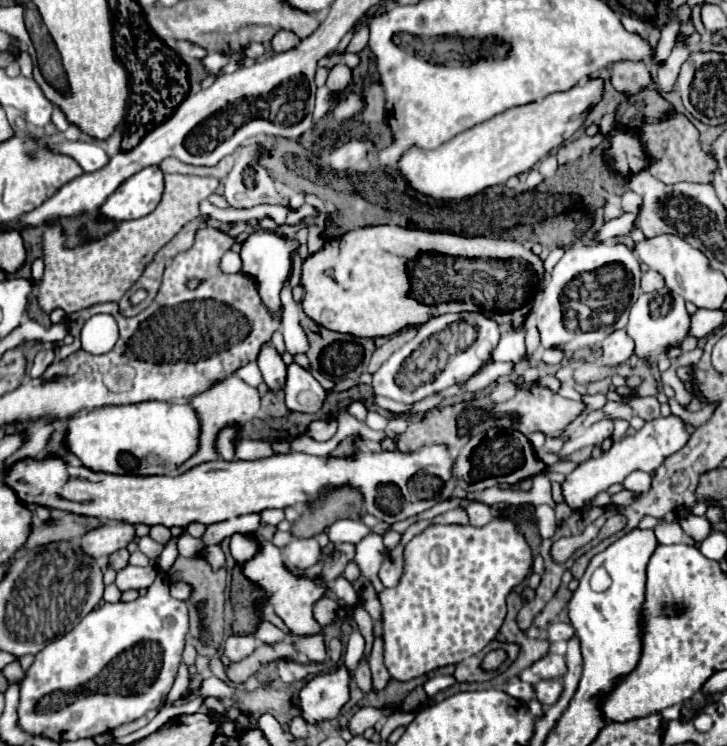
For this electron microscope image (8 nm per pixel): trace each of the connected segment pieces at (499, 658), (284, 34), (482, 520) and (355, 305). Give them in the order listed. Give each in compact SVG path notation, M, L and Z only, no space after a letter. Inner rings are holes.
M493 650L493 652L489 652L489 654L485 656L485 660L483 660L483 668L485 668L485 670L495 670L503 660L505 660L505 652L501 652L501 650Z
M281 30L281 32L277 32L275 38L273 38L273 50L275 50L275 52L287 52L289 48L295 48L299 42L301 42L301 40L299 40L293 32Z
M471 503L465 507L469 517L469 524L473 526L485 526L491 519L489 506L482 503Z
M381 224L381 226L363 226L355 228L341 238L335 238L331 242L325 242L321 250L315 254L309 254L301 264L301 286L305 290L305 296L301 300L301 310L319 326L353 334L359 338L377 338L377 336L389 336L395 334L407 326L421 326L425 320L433 316L441 316L447 312L476 312L479 307L471 302L450 302L439 306L425 306L417 304L417 300L409 298L409 278L405 276L405 264L413 260L421 252L441 252L447 256L465 256L465 258L489 258L501 260L529 260L539 258L537 262L543 264L539 256L530 249L523 248L517 242L507 242L501 238L485 238L485 236L457 236L449 232L427 232L427 230L415 230L415 228L403 228L395 224Z

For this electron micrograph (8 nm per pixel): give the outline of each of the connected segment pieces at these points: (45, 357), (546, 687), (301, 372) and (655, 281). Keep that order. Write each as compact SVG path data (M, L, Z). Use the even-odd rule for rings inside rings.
M39 350L37 356L35 356L35 362L33 362L33 368L29 370L29 376L31 376L31 378L41 376L41 374L45 372L45 368L53 362L53 358L55 358L53 350Z
M539 680L533 684L533 690L541 704L553 704L553 702L557 702L563 686L559 680Z
M295 362L287 366L287 382L283 392L285 406L291 412L317 412L327 396L325 388L313 378L313 374Z
M647 270L641 278L641 290L643 292L655 292L655 290L661 290L665 286L663 282L663 276L655 270Z

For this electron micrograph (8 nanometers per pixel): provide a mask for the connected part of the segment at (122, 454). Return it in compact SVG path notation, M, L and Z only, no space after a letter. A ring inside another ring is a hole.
M141 402L129 406L101 406L69 418L63 444L69 454L77 456L83 466L95 472L135 476L173 474L173 470L197 450L197 416L193 416L189 404ZM165 462L169 468L161 472Z

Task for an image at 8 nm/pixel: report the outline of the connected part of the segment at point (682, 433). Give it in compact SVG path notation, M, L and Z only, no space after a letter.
M671 414L667 418L655 418L655 420L647 422L635 434L629 434L629 436L613 442L613 446L607 452L603 452L599 458L589 458L589 460L577 464L577 468L561 484L563 498L573 510L581 510L585 500L607 490L611 484L621 484L631 472L635 472L635 470L643 470L647 474L655 472L661 466L661 462L667 456L671 456L673 452L681 450L687 444L687 440L689 440L687 424L681 422L677 416Z

